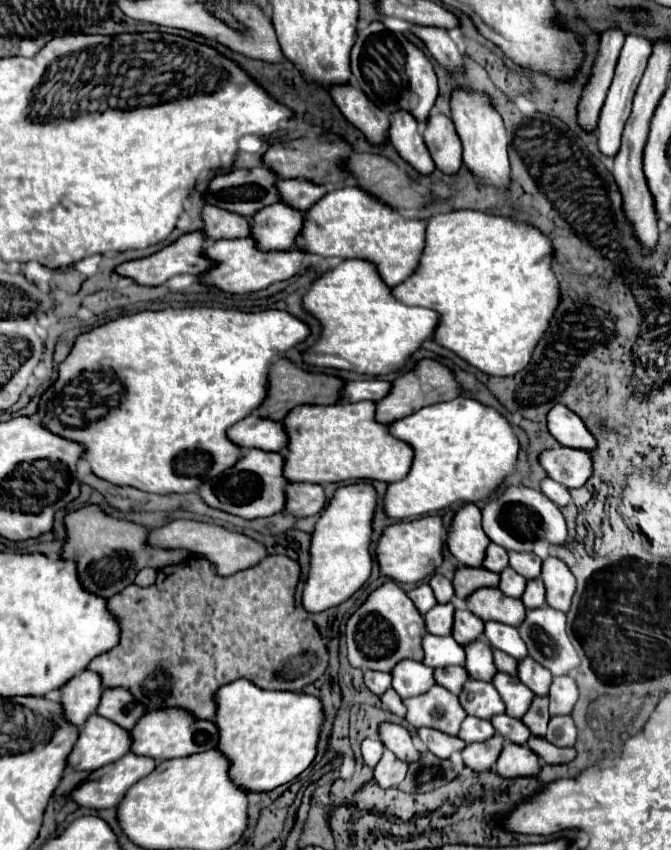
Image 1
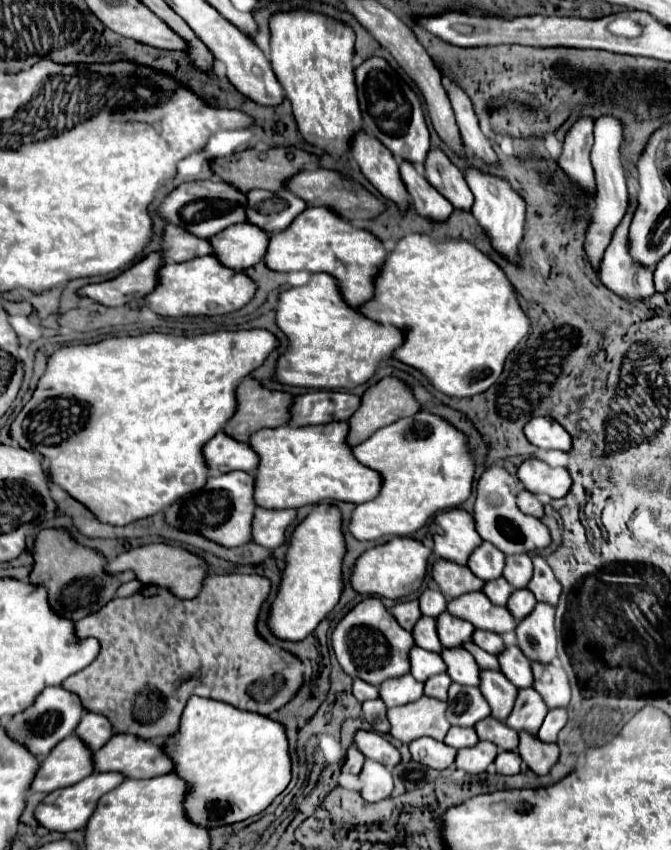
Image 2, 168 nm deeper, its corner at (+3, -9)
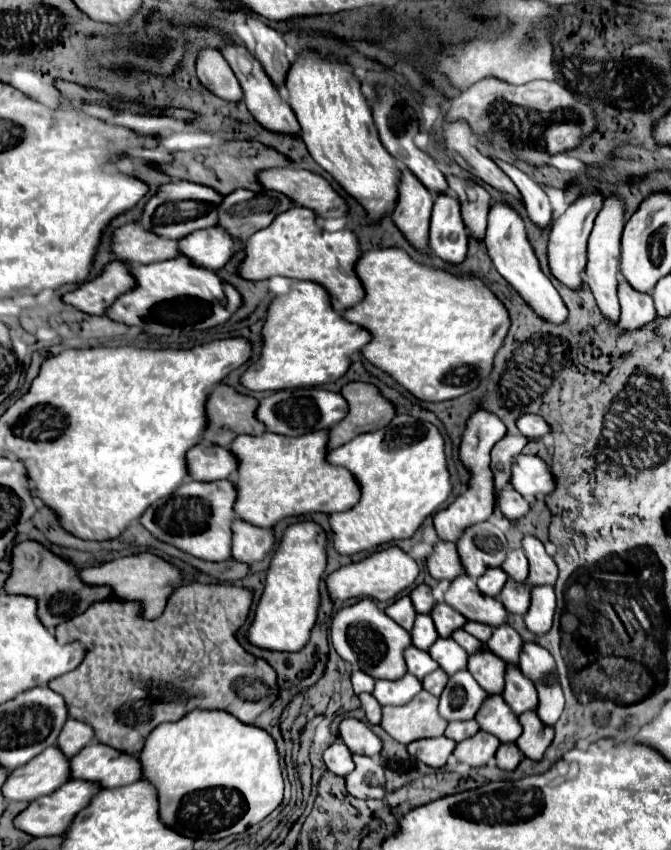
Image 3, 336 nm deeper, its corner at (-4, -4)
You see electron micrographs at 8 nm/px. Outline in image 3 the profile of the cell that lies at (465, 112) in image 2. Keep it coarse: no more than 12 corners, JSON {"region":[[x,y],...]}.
{"region":[[492,160],[512,178],[530,220],[548,226],[552,206],[546,192],[514,164]]}

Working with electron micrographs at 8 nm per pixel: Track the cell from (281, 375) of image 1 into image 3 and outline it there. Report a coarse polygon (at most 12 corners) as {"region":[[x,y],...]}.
{"region":[[228,384],[210,390],[204,440],[230,446],[264,434],[256,398]]}

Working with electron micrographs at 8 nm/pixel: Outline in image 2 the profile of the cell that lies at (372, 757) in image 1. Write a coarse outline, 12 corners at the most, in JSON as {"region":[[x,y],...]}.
{"region":[[347,749],[341,765],[341,773],[355,773],[363,767],[365,757],[355,749]]}

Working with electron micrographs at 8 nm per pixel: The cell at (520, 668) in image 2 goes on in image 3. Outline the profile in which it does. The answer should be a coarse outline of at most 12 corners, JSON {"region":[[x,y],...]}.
{"region":[[510,624],[486,642],[506,664],[518,666],[524,640]]}

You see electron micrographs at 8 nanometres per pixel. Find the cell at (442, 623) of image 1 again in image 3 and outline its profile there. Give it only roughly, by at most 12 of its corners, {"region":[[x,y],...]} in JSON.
{"region":[[418,614],[410,634],[428,650],[440,638],[430,614]]}

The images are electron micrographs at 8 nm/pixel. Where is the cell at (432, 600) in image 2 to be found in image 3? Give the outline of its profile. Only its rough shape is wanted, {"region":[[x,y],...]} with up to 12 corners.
{"region":[[416,586],[410,598],[416,612],[430,614],[436,606],[432,588]]}

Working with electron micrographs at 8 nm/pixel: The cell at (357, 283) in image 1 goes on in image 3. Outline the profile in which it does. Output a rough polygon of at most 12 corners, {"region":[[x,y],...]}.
{"region":[[310,280],[276,296],[256,392],[340,380],[372,334]]}

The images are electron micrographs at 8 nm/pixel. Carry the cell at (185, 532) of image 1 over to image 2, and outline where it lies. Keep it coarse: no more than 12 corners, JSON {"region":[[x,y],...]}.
{"region":[[143,545],[105,565],[193,599],[205,563],[181,547]]}

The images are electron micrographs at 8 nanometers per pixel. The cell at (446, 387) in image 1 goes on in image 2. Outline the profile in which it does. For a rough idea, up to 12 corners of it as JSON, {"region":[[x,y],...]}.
{"region":[[385,377],[351,415],[347,445],[419,411],[411,391]]}

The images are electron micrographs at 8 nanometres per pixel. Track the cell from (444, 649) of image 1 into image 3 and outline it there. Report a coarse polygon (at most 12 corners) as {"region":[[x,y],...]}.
{"region":[[406,648],[408,672],[428,676],[438,662],[426,650]]}

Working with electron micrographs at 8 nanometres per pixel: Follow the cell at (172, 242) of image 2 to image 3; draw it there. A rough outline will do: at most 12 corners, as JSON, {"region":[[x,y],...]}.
{"region":[[138,224],[114,232],[116,258],[150,264],[180,256],[178,240]]}

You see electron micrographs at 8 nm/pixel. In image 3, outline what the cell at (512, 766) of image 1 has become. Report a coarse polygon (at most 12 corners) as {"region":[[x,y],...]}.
{"region":[[516,744],[496,752],[498,768],[516,770],[524,756]]}

